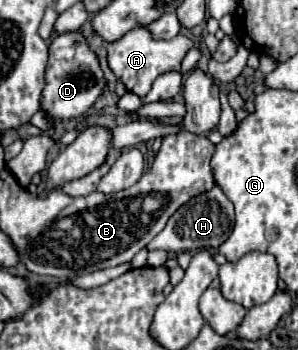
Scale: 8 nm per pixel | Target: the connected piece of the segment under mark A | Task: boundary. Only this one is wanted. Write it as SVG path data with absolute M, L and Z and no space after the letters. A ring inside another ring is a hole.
M137 27L133 31L129 31L125 37L121 37L119 41L107 45L107 63L109 63L111 71L123 81L127 91L145 95L145 93L149 93L151 83L159 75L169 73L169 71L181 71L181 61L191 47L193 47L193 41L185 35L177 35L169 41L163 41L163 39L153 39L153 35L149 35L149 29Z

